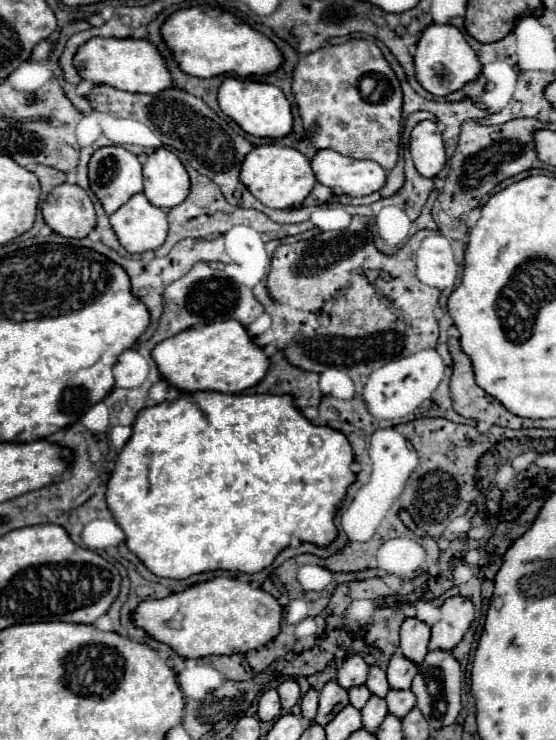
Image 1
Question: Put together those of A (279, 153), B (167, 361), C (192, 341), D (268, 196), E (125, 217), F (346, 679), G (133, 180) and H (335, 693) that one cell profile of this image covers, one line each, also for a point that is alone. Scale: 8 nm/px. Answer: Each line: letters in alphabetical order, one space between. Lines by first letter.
A D
B C
E
F
G
H

